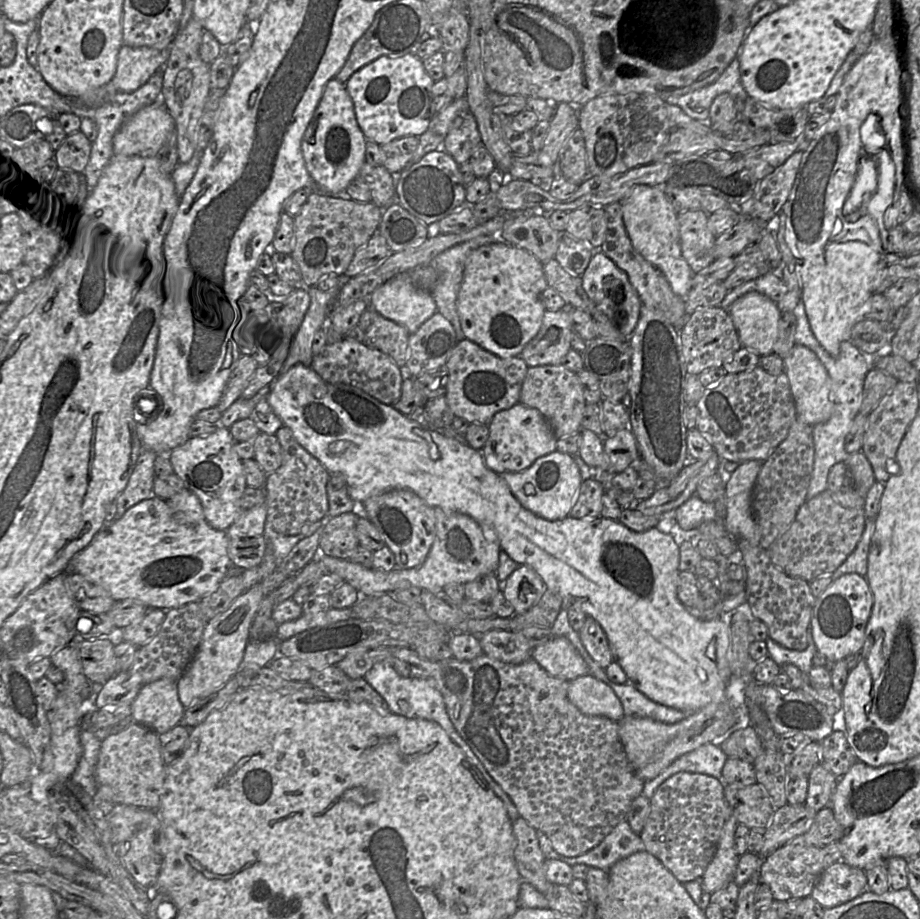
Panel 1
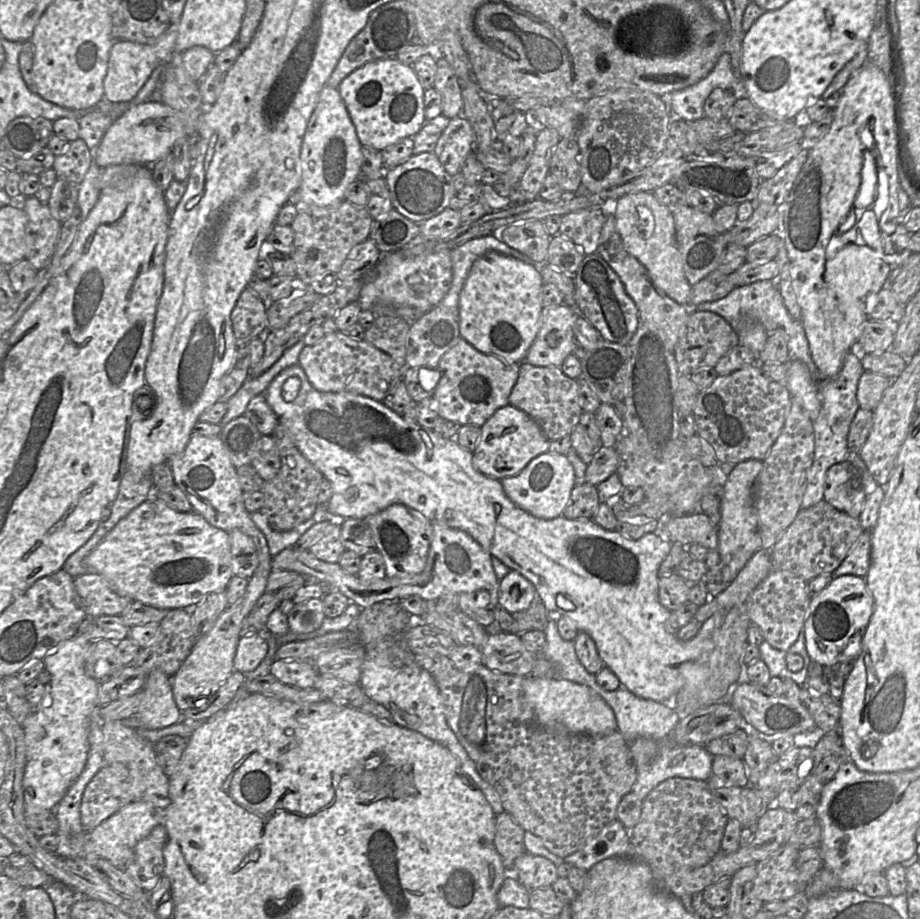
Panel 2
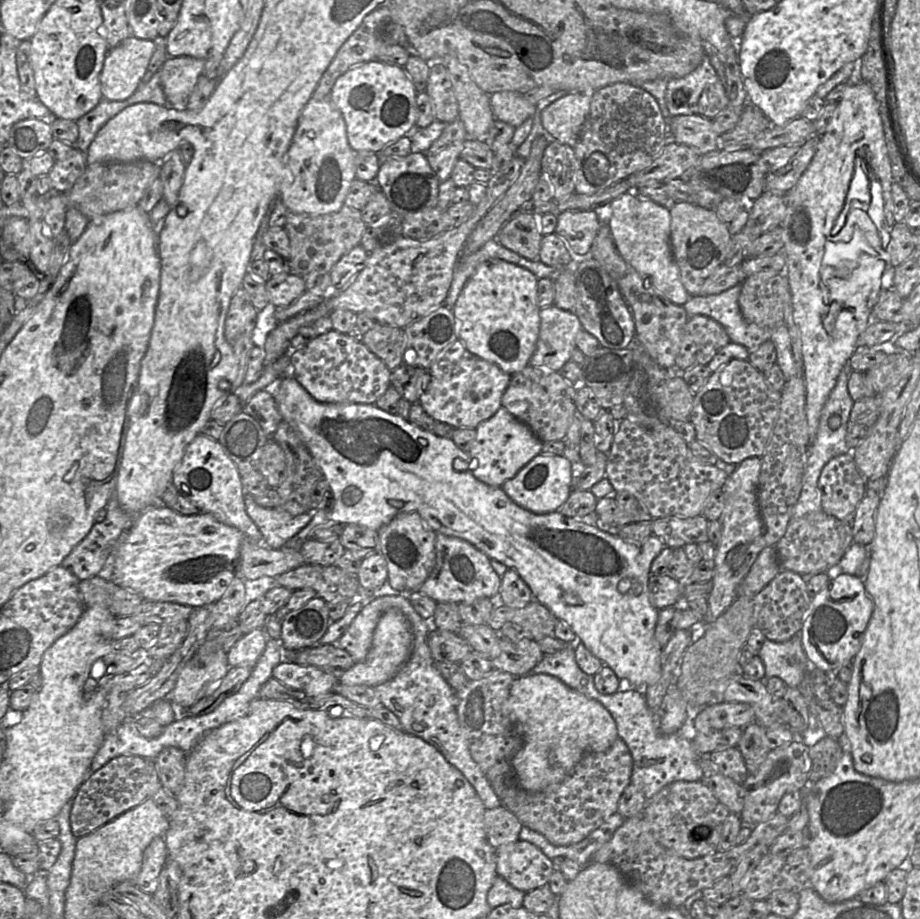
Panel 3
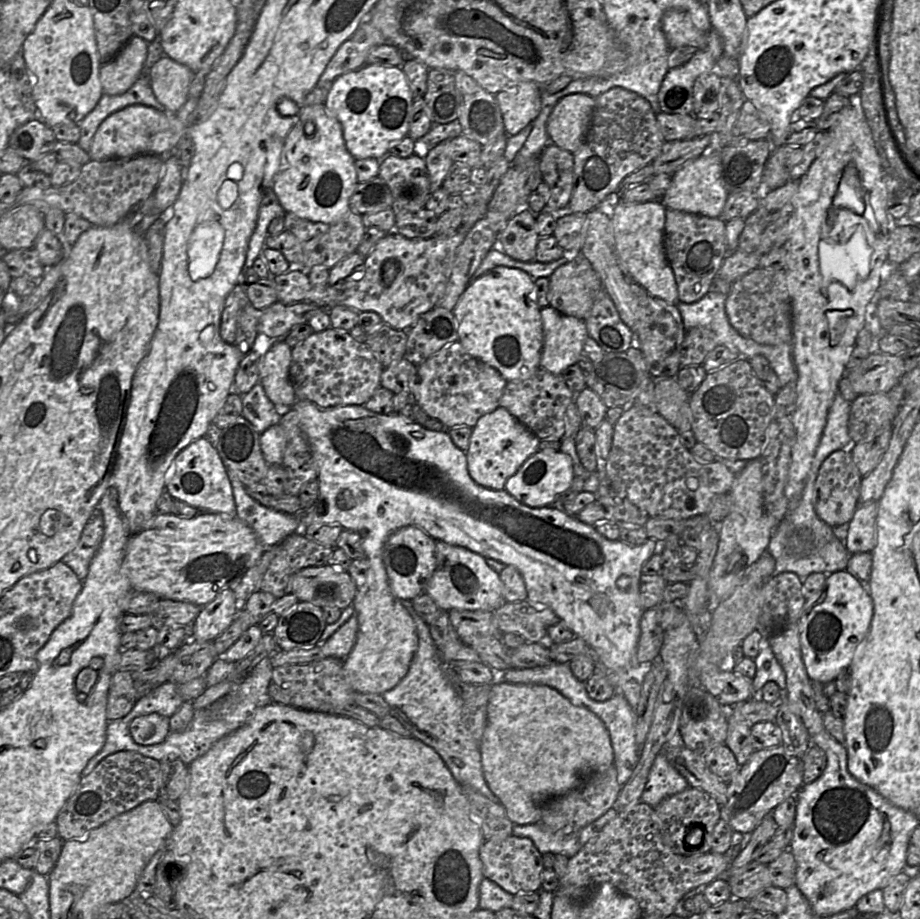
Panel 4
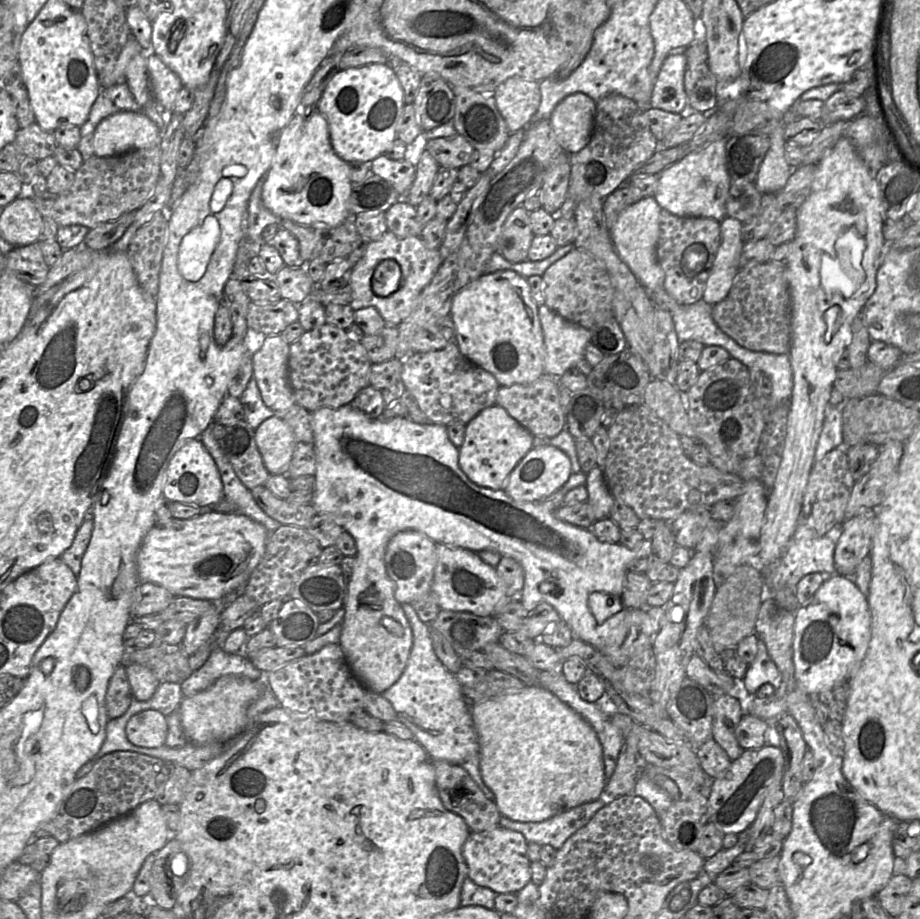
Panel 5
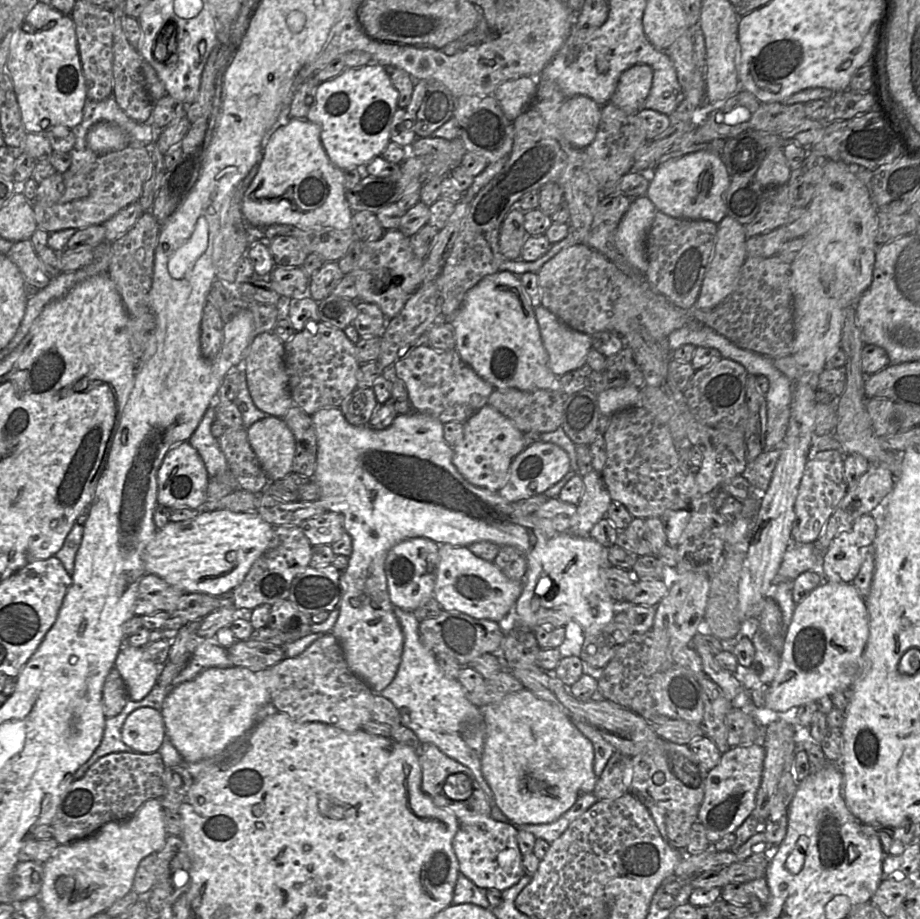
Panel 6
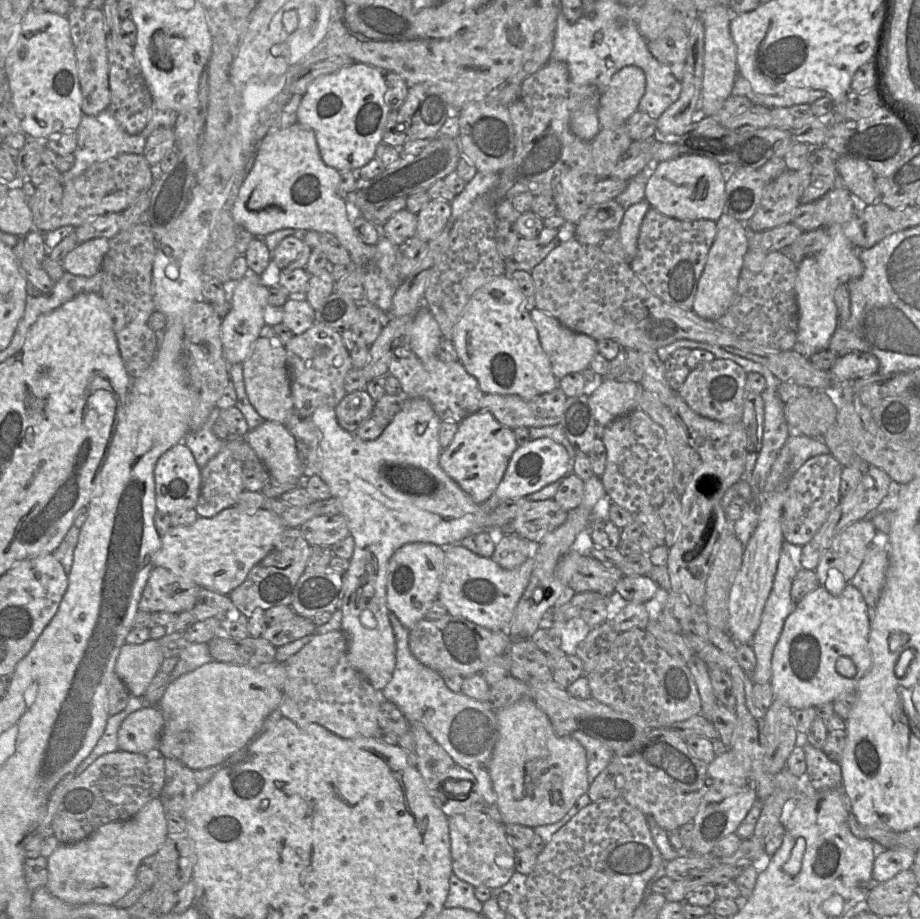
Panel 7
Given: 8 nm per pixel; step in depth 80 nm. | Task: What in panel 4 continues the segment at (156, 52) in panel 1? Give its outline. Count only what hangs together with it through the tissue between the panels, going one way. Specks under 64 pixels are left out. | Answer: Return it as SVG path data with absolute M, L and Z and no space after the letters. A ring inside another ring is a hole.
M132 36L112 60L101 65L100 82L103 94L123 94L144 75L148 44L142 38Z

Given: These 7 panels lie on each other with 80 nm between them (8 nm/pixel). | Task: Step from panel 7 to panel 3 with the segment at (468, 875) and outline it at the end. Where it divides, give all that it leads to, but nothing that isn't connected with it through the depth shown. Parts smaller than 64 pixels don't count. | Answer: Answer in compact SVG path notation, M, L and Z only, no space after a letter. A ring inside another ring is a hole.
M524 840L495 848L497 876L523 892L547 885L555 871L552 860Z

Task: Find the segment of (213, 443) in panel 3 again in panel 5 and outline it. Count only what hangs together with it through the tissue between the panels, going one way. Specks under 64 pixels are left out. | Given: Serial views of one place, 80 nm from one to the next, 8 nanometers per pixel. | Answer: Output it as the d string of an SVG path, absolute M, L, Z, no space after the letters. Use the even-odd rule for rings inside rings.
M199 438L187 441L170 460L162 489L162 496L171 502L211 508L225 499L224 486L217 465Z

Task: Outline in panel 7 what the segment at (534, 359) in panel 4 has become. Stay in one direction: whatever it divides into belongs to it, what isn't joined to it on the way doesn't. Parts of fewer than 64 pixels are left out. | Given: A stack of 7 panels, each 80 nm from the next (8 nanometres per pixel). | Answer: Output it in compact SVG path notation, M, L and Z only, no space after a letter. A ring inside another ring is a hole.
M500 275L473 293L455 326L452 341L459 361L466 371L476 378L484 394L517 395L530 400L559 386L559 379L552 372L530 311L525 306L524 295L509 276Z

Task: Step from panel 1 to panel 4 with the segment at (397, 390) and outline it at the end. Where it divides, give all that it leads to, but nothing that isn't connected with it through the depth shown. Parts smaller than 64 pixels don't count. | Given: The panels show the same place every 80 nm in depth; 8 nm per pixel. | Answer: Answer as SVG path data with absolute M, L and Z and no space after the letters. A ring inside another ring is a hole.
M328 328L314 332L292 348L290 378L297 400L309 400L321 408L340 405L364 405L381 387L383 365L364 342L355 340L348 331Z

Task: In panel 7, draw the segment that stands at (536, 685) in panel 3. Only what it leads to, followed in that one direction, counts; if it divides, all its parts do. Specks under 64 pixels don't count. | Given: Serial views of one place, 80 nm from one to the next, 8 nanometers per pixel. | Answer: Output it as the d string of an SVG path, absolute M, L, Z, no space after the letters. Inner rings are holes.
M532 698L496 710L496 719L498 733L489 761L489 773L497 795L495 805L504 822L533 829L560 821L590 786L584 747L572 735L557 736L549 718Z

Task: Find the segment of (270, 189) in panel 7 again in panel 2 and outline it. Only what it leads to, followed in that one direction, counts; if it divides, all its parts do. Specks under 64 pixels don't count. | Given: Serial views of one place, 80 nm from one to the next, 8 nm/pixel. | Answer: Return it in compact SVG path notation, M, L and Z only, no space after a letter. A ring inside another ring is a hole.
M325 86L308 121L303 137L300 160L299 202L329 206L345 199L348 186L361 176L362 145L355 126L337 88Z

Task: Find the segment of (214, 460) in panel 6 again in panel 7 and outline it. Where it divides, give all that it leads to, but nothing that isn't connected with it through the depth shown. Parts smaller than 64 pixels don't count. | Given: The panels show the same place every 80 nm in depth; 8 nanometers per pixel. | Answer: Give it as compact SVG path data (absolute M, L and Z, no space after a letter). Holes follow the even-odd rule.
M215 407L200 429L190 432L182 441L191 450L196 463L202 469L224 446L224 441L214 433L214 424L220 418L220 410Z

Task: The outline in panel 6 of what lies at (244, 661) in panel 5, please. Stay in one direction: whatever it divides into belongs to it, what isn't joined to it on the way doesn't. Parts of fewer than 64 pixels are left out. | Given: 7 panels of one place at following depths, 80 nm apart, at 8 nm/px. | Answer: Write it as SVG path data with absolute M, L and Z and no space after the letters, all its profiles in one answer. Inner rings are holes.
M204 640L194 649L186 667L173 679L171 686L176 687L183 682L190 681L208 668L230 666L233 665L227 650L215 640Z

